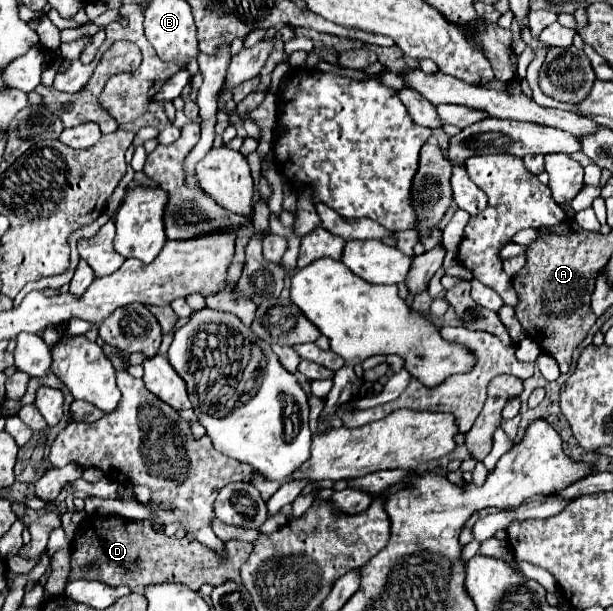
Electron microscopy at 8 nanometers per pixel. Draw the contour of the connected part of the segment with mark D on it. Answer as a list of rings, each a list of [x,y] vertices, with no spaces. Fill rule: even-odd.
[[[88,515],[76,529],[70,543],[70,579],[98,579],[106,585],[128,585],[130,589],[144,587],[150,583],[184,583],[186,587],[198,591],[204,583],[216,587],[224,581],[241,584],[240,567],[252,553],[250,541],[230,540],[226,543],[226,559],[212,553],[200,541],[188,537],[166,537],[158,533],[150,521],[128,521],[120,515]],[[96,561],[96,569],[88,571],[84,565]]]

